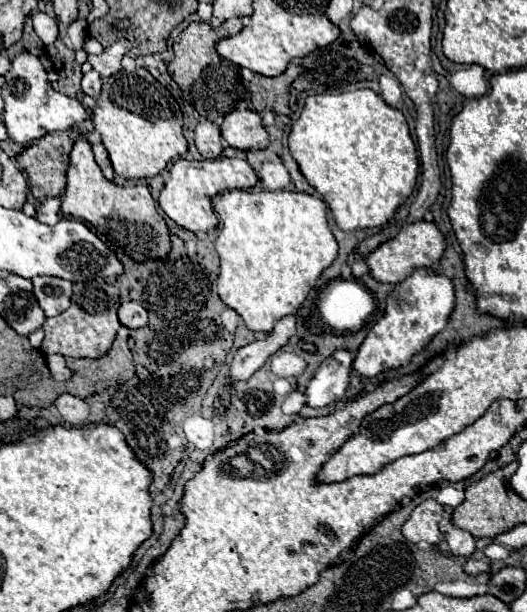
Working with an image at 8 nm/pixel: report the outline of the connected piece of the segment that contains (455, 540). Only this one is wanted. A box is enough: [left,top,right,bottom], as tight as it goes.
[439,523,475,557]

